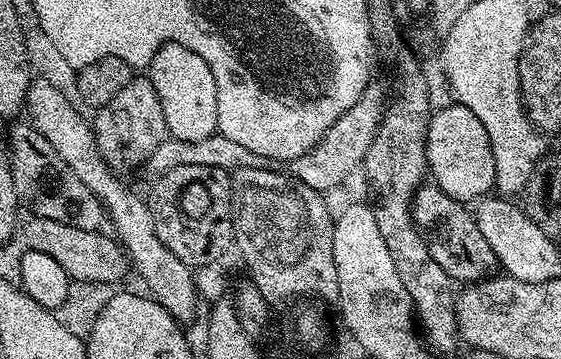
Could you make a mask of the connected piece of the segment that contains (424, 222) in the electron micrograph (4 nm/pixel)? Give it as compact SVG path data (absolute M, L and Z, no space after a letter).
M434 182L424 183L422 188L417 189L415 200L411 203L411 217L415 219L415 225L419 228L419 233L423 235L423 241L429 246L429 254L433 254L433 262L437 262L437 266L441 266L441 270L445 270L445 274L455 282L459 282L459 280L478 282L484 279L490 273L487 271L491 267L494 269L497 264L489 242L485 242L474 215L469 208L467 212L467 208L468 205L464 201L449 198L449 194L441 191Z

